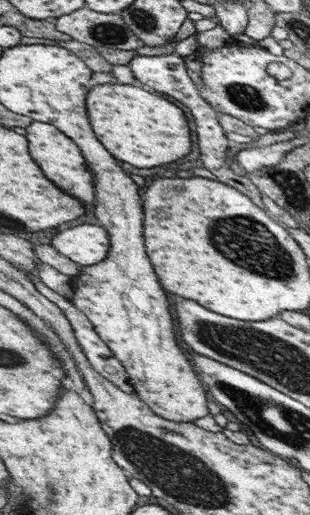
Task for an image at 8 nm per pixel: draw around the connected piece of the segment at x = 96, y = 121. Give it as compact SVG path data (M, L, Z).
M94 85L86 95L90 125L102 145L120 161L150 169L178 161L190 153L188 121L174 103L132 85Z

